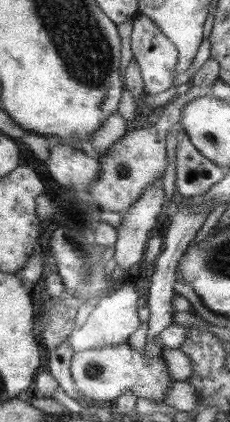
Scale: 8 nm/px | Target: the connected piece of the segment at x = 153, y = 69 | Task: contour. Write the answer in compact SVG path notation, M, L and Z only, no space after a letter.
M134 16L131 44L144 81L146 95L158 94L174 86L178 51L175 44L147 16Z

